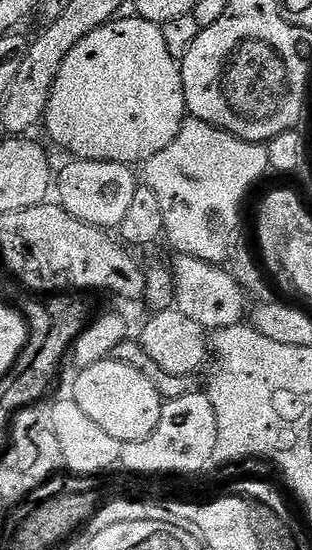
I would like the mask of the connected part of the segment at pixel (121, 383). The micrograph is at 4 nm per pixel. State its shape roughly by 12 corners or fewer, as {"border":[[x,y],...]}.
{"border":[[110,357],[84,368],[71,398],[121,444],[159,425],[161,394]]}

